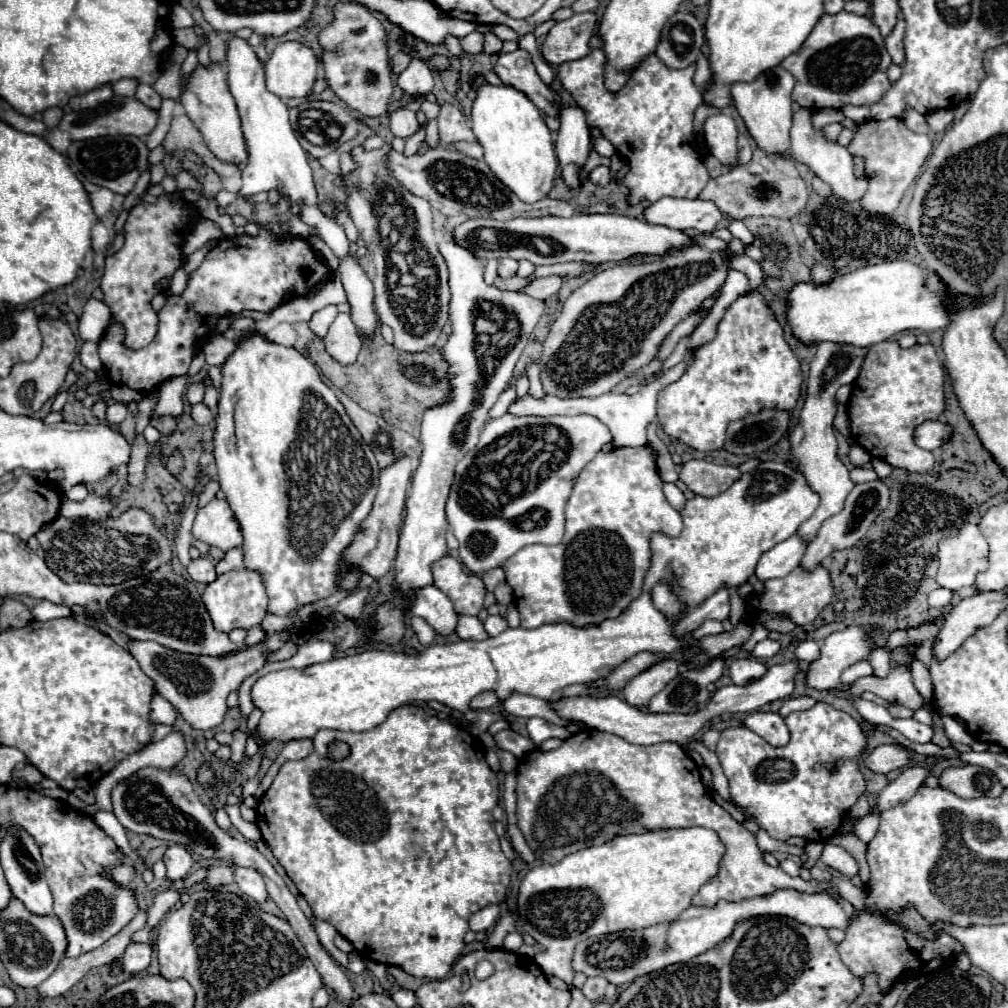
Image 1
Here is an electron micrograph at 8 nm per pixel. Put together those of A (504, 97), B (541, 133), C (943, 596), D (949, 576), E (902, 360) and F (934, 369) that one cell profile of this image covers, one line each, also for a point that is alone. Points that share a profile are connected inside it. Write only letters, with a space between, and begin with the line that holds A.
A B
C
D
E F

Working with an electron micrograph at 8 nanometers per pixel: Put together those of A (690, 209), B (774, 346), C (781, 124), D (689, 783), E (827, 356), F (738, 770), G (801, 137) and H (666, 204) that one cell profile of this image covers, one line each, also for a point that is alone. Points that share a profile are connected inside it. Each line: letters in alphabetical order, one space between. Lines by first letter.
A H
B
C
D
E
F
G

